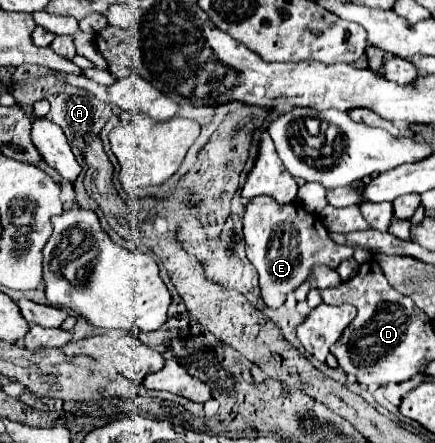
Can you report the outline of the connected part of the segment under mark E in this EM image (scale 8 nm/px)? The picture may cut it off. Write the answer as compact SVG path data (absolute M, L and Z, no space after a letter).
M256 197L248 203L244 213L244 239L246 255L260 275L262 299L270 309L278 309L290 291L306 281L314 267L326 265L336 269L346 259L346 247L336 245L322 221L310 215L300 203L278 205L272 197Z

